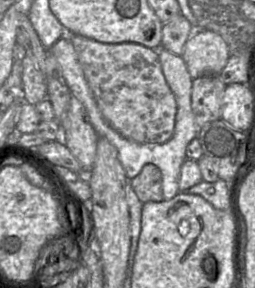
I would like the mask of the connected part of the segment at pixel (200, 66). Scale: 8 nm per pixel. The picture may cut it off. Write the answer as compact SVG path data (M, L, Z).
M195 30L185 43L182 58L193 79L219 75L227 64L229 49L216 32Z

